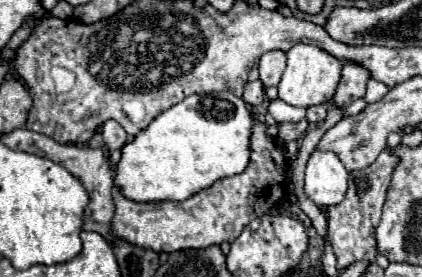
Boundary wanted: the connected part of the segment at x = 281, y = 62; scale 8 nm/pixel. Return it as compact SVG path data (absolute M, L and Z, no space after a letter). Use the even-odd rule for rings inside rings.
M280 50L266 52L266 54L260 58L260 64L258 64L260 80L262 80L264 88L278 86L284 68L286 68L286 54L284 54L284 52L280 52Z

